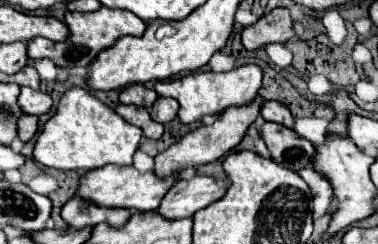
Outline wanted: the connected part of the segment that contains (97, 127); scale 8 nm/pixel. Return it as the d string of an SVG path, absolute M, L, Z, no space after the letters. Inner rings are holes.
M72 87L64 93L56 113L48 119L38 135L34 159L44 167L62 171L90 171L102 165L132 165L132 155L138 149L142 131L124 121L114 109L98 101L90 91Z

